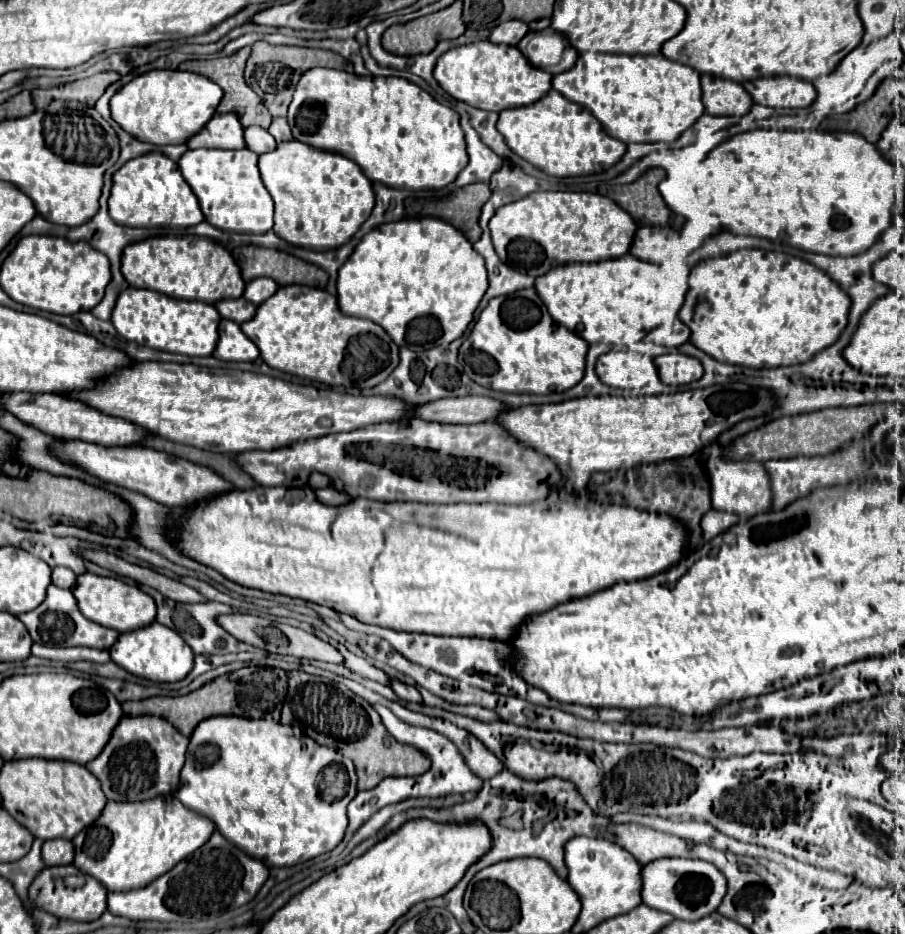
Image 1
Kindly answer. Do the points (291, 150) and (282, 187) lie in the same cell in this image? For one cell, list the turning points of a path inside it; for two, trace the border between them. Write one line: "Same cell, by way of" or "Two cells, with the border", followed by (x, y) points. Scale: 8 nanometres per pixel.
Same cell, by way of (280, 169)

